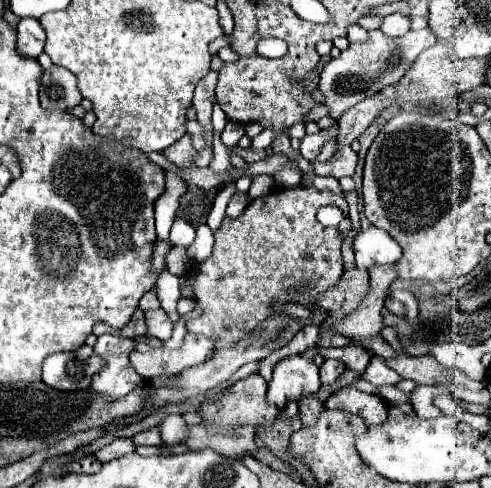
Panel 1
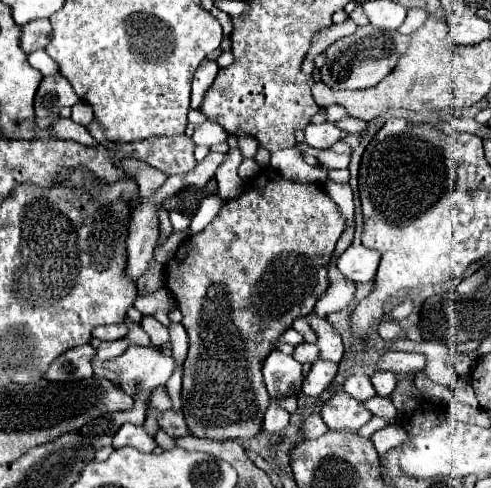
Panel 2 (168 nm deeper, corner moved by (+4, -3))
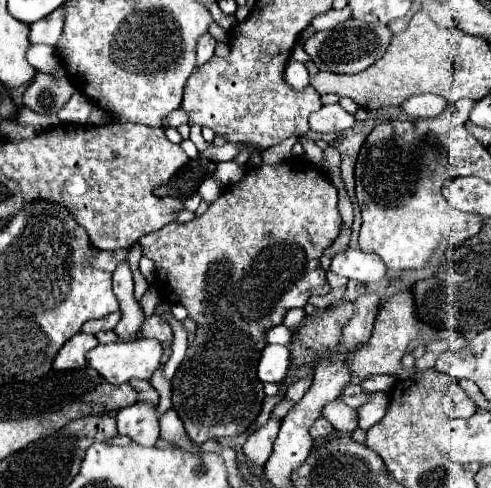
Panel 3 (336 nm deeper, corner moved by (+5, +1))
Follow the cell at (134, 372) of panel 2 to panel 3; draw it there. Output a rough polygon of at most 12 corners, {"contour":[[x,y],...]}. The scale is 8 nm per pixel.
{"contour":[[159,341],[97,345],[87,361],[109,383],[151,379]]}

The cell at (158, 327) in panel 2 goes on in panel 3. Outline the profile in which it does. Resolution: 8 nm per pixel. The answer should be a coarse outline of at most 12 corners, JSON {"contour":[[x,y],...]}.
{"contour":[[151,315],[141,335],[159,343],[173,341],[171,325],[161,315]]}

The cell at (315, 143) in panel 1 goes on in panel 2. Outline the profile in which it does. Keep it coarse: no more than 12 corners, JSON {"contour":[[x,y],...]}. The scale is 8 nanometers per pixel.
{"contour":[[330,121],[304,129],[306,145],[328,149],[346,133]]}

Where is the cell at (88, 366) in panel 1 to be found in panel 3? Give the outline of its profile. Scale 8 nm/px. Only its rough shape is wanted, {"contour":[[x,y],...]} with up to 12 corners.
{"contour":[[73,335],[57,353],[53,369],[81,369],[97,345],[95,335]]}

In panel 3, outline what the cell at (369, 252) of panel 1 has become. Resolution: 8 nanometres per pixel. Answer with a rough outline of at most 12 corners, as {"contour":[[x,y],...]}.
{"contour":[[347,247],[331,271],[365,285],[387,275],[375,253]]}

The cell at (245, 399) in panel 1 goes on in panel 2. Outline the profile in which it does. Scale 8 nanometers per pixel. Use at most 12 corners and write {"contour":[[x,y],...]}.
{"contour":[[248,181],[166,263],[194,437],[260,433],[262,363],[328,289],[320,183]]}

